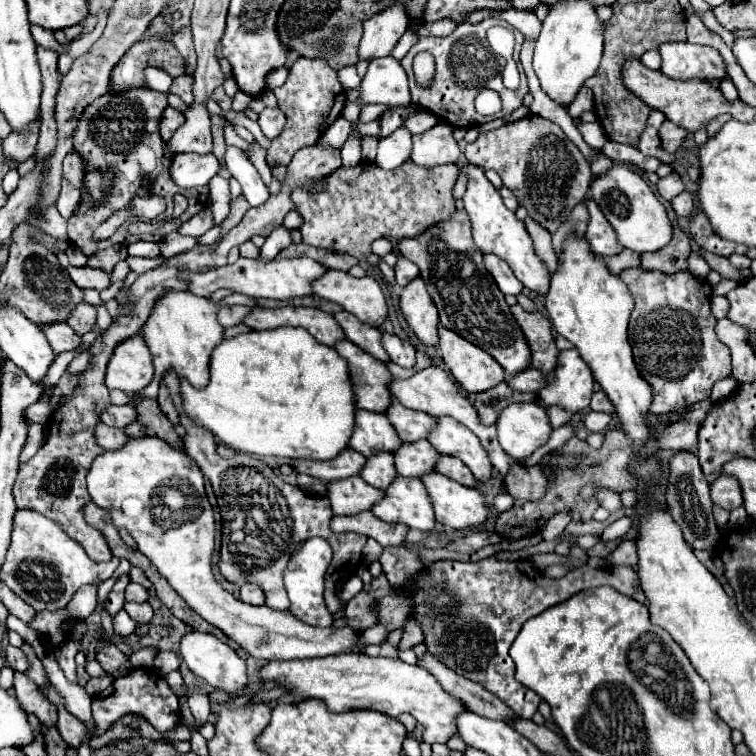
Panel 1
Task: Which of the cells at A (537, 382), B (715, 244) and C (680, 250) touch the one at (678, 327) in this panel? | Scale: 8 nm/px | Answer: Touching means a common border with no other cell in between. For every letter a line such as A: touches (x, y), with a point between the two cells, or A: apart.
A: apart
B: apart
C: touches (662, 271)

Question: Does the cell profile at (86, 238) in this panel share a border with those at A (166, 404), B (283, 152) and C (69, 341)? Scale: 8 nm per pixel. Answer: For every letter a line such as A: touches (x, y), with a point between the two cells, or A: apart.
A: apart
B: apart
C: apart

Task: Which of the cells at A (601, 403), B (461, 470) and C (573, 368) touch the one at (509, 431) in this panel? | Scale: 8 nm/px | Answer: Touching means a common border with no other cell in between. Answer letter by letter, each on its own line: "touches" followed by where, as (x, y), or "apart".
A: apart
B: apart
C: touches (542, 403)

